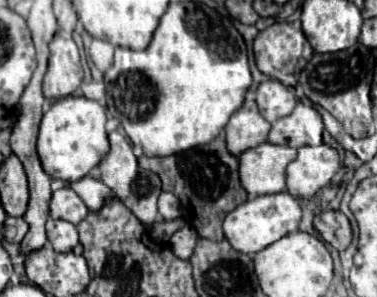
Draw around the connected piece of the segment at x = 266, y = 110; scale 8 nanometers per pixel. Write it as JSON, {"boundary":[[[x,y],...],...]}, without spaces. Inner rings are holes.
{"boundary":[[[268,78],[260,82],[256,90],[256,104],[260,108],[260,114],[268,122],[276,122],[278,118],[288,116],[288,112],[292,112],[292,108],[296,106],[296,100],[290,88],[286,88],[274,78]]]}

